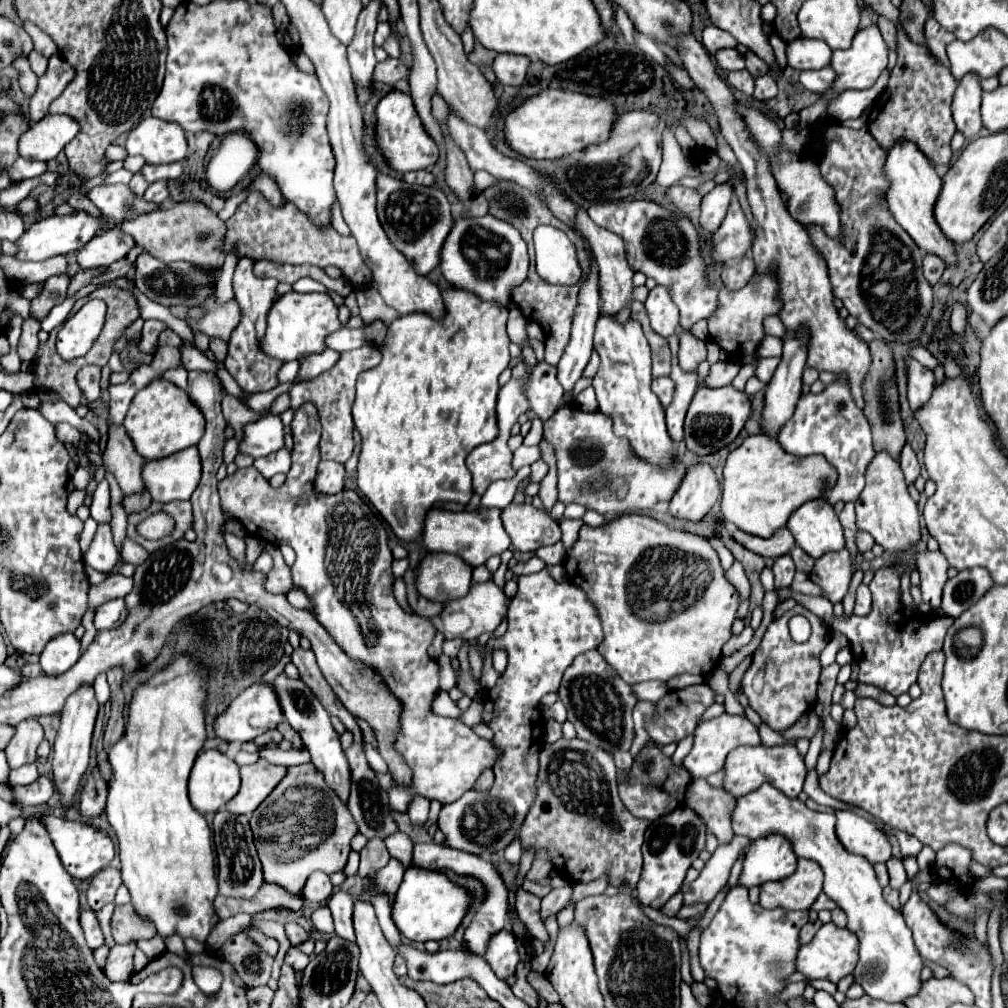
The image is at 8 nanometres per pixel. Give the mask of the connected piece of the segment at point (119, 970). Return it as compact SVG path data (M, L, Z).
M124 944L124 946L114 946L106 958L104 964L104 974L110 982L128 982L130 976L134 974L132 968L132 956L134 956L136 944Z

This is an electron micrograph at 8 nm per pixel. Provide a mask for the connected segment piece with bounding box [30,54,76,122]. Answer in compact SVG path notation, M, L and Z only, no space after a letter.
M58 54L50 56L48 70L38 80L38 90L30 98L30 120L38 122L48 114L48 108L52 100L58 98L58 94L64 92L64 88L74 80L76 70Z

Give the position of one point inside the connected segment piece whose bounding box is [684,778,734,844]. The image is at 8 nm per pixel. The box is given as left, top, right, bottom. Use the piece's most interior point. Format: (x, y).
(713, 805)

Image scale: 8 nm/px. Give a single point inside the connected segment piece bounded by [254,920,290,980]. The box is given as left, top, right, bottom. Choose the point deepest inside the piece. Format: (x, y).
(273, 929)

